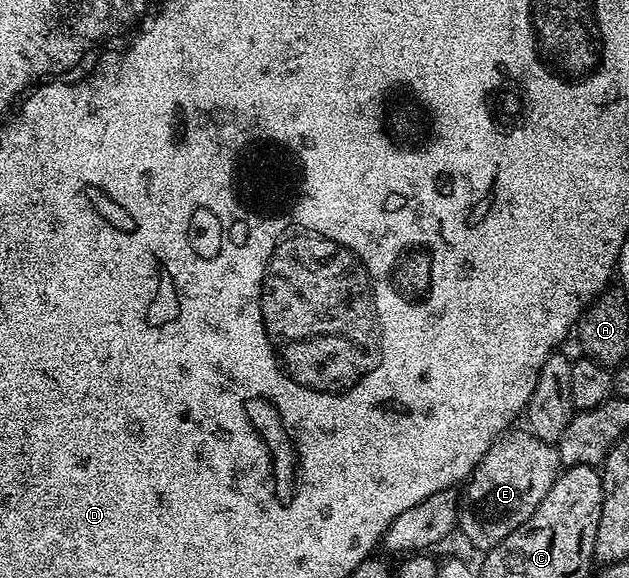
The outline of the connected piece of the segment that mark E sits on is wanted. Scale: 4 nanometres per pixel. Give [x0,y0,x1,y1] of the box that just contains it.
[457,429,559,552]

